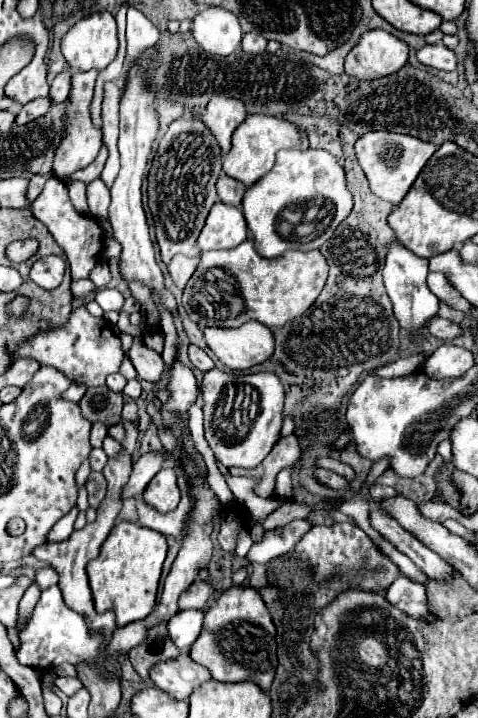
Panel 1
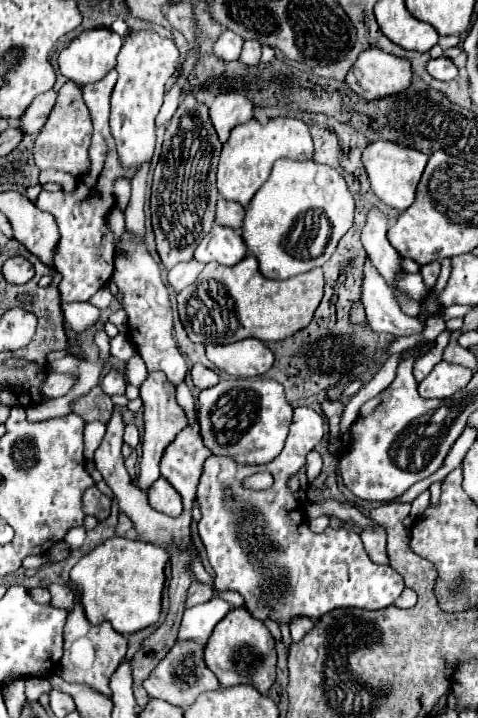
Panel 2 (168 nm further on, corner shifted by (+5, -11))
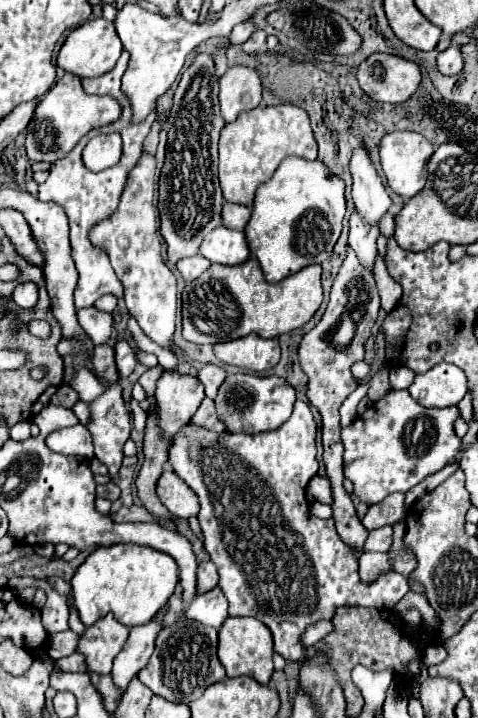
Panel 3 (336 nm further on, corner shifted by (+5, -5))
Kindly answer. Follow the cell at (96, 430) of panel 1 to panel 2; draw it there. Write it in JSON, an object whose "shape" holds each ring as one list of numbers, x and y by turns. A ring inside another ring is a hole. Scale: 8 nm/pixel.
{"shape":[[100,421,86,423,86,427,84,427,84,457,88,461,92,461,94,451,98,449,104,433,106,433,106,425,104,423,100,423]]}

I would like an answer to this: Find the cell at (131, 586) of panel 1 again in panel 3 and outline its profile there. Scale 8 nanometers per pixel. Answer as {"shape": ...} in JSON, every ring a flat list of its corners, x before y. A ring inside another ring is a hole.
{"shape":[[116,543,92,551,76,569,70,583,74,605,84,625,92,625,100,619,100,615,112,611,122,625,134,627,152,621,156,613,166,607,168,597,174,593,178,583,178,567,170,555,152,547]]}

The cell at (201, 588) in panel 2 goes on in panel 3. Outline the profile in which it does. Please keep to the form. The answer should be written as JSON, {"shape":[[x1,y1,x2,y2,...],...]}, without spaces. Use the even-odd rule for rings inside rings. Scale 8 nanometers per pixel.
{"shape":[[212,561,208,563,200,563,198,565,198,571,196,571,196,579,198,579,198,595,214,589,218,585,218,571,216,571,216,565]]}

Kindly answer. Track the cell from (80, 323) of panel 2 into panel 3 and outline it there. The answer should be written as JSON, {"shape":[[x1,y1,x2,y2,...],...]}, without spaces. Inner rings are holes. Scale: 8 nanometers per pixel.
{"shape":[[96,307,78,309,78,323,88,333,88,337,94,341,94,345,100,345,108,341,112,333,112,313,102,313]]}

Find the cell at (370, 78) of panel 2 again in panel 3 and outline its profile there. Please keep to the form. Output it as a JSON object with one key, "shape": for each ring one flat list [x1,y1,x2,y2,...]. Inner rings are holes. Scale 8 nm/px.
{"shape":[[374,53,360,63,356,77,370,99,402,103,420,85,420,67,396,55]]}

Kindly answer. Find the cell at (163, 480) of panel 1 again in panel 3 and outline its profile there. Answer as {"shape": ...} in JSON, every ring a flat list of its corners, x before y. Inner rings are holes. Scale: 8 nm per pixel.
{"shape":[[166,469,162,473,162,477,158,479,156,493,174,517,188,519,188,517,196,515,200,509,196,493,184,481,180,481,180,477,170,469]]}

